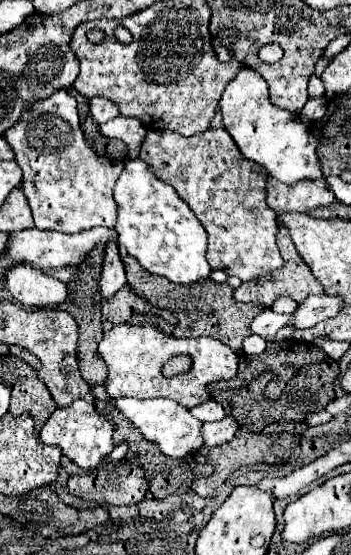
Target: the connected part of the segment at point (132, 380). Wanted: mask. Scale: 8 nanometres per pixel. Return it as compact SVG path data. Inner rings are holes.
M119 324L119 326L115 326L115 328L111 328L109 332L103 334L103 340L99 342L97 350L99 350L99 354L105 360L107 370L109 370L107 384L105 384L105 390L107 390L109 396L113 396L113 398L131 396L131 398L139 398L139 400L169 398L169 400L179 402L185 408L193 408L201 402L207 402L209 394L207 394L205 386L209 382L215 382L215 380L227 380L227 374L235 374L237 372L237 358L239 358L237 352L233 352L229 346L225 346L223 342L217 342L213 338L203 336L203 338L193 338L193 340L179 340L175 336L161 334L159 330L155 330L149 324ZM177 354L189 354L191 360L193 360L193 366L187 374L165 378L163 376L163 366L171 360L171 356L177 356Z

